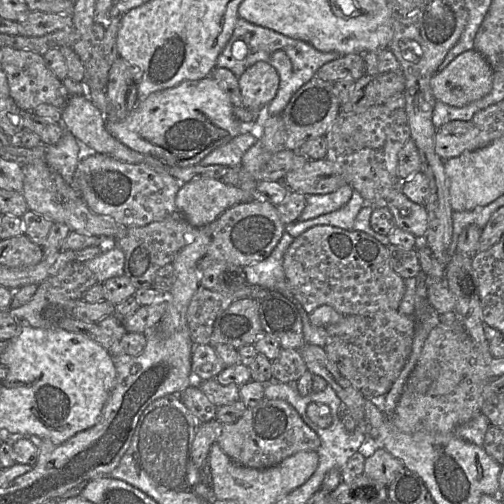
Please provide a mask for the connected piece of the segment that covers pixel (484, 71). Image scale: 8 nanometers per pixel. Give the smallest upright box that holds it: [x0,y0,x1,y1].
[430,50,494,107]

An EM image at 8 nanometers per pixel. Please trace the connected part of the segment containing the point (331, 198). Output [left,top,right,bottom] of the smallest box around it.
[297,185,354,221]

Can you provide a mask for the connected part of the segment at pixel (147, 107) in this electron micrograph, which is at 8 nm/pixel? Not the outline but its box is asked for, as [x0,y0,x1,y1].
[88,77,243,167]

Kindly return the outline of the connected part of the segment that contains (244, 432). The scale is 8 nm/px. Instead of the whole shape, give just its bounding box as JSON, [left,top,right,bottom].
[216,398,321,468]

